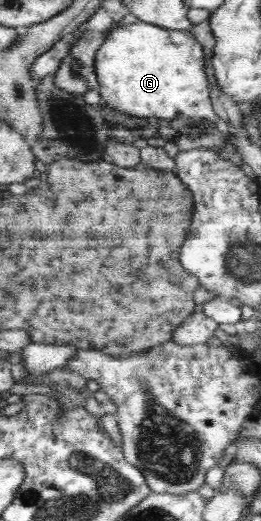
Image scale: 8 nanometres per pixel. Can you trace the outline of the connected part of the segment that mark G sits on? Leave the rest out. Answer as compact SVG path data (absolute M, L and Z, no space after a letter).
M144 21L127 24L111 31L108 38L104 41L104 44L98 49L95 58L95 71L97 74L97 81L99 82L99 93L102 98L102 103L106 104L106 106L131 114L135 117L135 120L136 118L155 117L160 118L163 121L168 118L171 121L190 123L193 120L200 120L202 118L207 118L207 120L214 119L218 128L224 131L224 128L228 128L228 125L225 122L222 122L214 112L211 101L211 92L209 89L208 69L209 62L205 59L204 45L191 32L188 30L174 30L173 28L166 28Z

